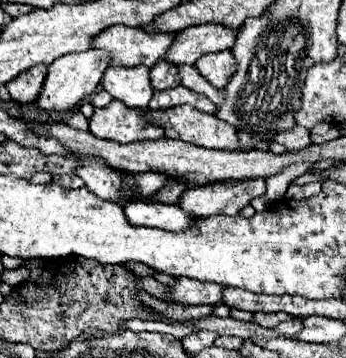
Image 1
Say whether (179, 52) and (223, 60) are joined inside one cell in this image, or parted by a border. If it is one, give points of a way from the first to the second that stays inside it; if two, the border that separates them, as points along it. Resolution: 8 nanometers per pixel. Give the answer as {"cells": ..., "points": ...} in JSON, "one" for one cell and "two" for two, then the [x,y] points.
{"cells":"two","points":[[194,66],[194,63],[200,57],[208,53],[217,53],[226,49],[232,50]]}

